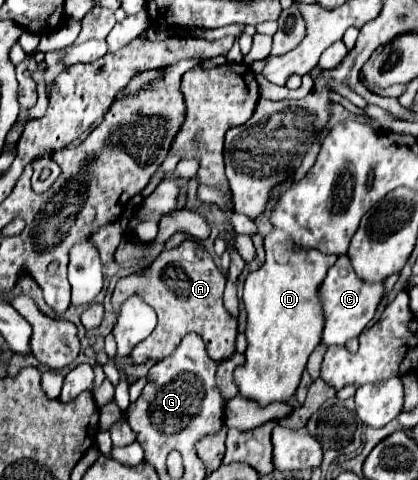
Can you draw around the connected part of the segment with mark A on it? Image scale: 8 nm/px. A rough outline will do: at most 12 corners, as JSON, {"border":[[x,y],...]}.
{"border":[[185,239],[121,277],[115,311],[139,295],[159,317],[131,351],[169,357],[195,331],[213,361],[235,351],[225,275]]}

